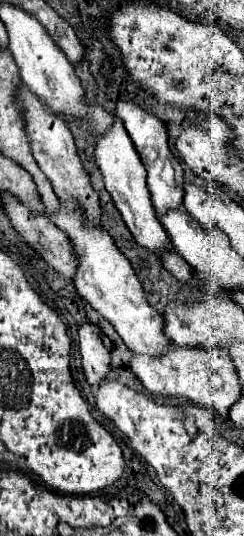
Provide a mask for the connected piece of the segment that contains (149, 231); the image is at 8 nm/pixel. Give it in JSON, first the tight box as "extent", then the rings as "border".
{"extent":[94,118,172,256],"border":[[[116,118],[114,126],[96,140],[96,150],[94,150],[98,168],[104,174],[104,184],[106,190],[110,192],[118,212],[122,214],[122,220],[126,222],[128,230],[132,232],[134,240],[138,246],[142,246],[144,250],[148,250],[150,254],[162,256],[168,250],[172,250],[170,238],[166,234],[166,230],[162,228],[160,220],[154,214],[152,202],[150,202],[150,192],[146,188],[146,170],[140,162],[140,156],[136,154],[136,150],[132,150],[132,142],[128,138],[128,132],[124,130],[122,122]]]}

